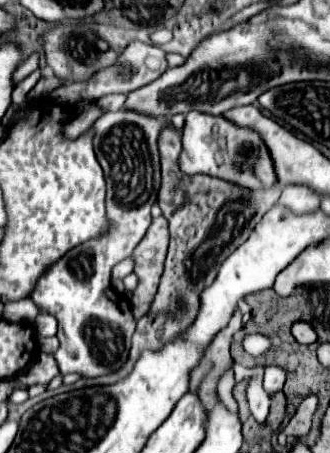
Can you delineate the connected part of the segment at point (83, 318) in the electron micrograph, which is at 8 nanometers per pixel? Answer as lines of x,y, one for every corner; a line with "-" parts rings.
127,110
107,112
93,124
93,130
97,132
93,140
97,160
107,182
105,204
111,218
111,232
69,250
41,276
31,294
31,300
59,322
61,346
53,356
61,374
79,374
83,378
115,372
129,358
135,318
127,296
121,296
111,286
111,268
133,252
133,246
137,246
149,228
151,206
157,200
161,184
157,140
163,130
163,118
139,116

